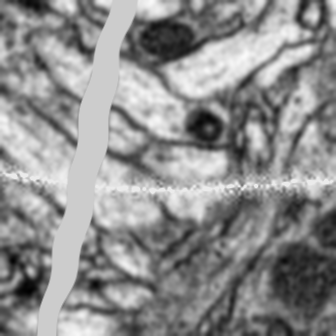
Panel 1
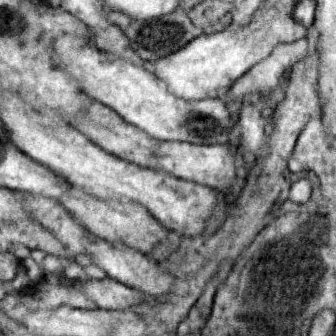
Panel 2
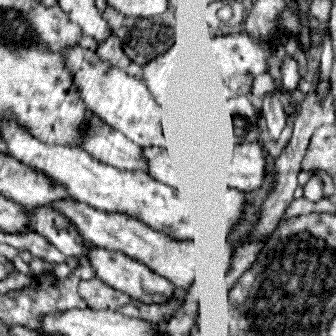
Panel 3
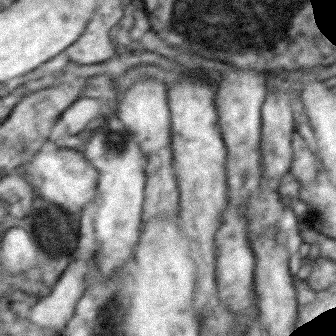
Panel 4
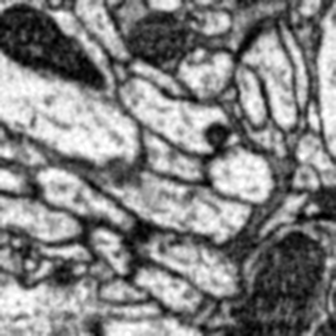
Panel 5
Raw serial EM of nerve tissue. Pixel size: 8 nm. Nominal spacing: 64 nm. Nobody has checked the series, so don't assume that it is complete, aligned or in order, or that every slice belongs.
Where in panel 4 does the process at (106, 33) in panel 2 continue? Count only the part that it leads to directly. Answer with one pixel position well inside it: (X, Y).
(84, 251)

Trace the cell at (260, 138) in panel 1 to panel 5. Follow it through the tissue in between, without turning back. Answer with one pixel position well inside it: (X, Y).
(252, 100)

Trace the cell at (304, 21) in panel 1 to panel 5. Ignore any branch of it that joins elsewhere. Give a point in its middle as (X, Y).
(311, 5)

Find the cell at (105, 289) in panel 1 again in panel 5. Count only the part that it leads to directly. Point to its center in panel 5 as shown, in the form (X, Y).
(119, 291)

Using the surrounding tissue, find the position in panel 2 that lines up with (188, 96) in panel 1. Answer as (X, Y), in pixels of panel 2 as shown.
(178, 93)

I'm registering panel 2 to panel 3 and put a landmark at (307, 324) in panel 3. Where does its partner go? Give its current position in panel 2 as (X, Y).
(289, 325)

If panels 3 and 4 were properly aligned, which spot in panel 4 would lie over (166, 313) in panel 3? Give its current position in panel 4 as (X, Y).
(293, 96)

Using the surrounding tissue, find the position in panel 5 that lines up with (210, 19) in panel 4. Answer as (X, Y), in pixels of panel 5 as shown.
(284, 270)

